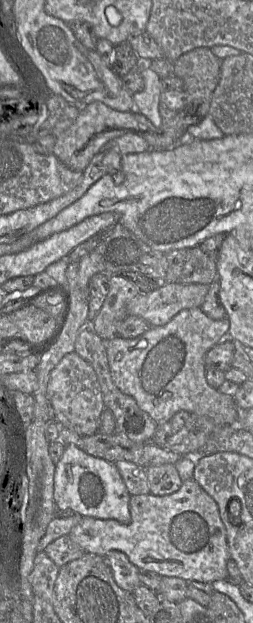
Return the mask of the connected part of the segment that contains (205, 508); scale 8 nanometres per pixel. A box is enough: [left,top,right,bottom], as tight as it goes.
[69,478,230,583]

